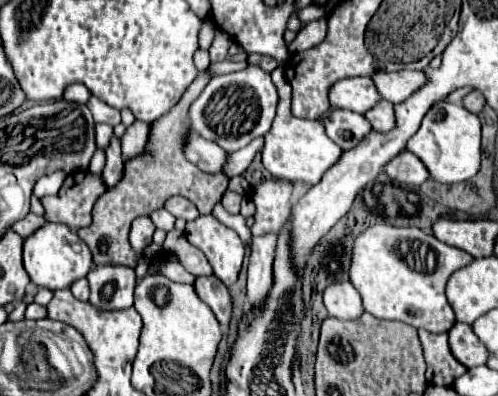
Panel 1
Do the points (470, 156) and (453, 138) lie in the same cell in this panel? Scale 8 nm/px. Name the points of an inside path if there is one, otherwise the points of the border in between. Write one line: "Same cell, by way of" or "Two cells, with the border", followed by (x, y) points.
Same cell, by way of (461, 145)

